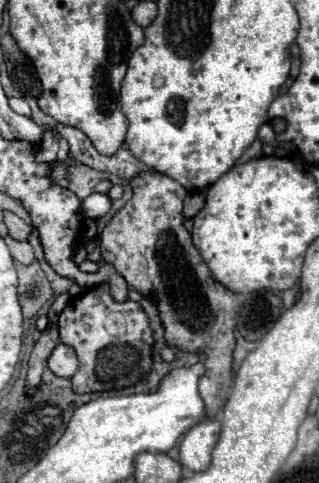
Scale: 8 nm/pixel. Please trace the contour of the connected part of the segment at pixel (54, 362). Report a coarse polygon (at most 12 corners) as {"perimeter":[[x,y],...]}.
{"perimeter":[[59,344],[49,356],[49,368],[71,378],[79,366],[77,354]]}

